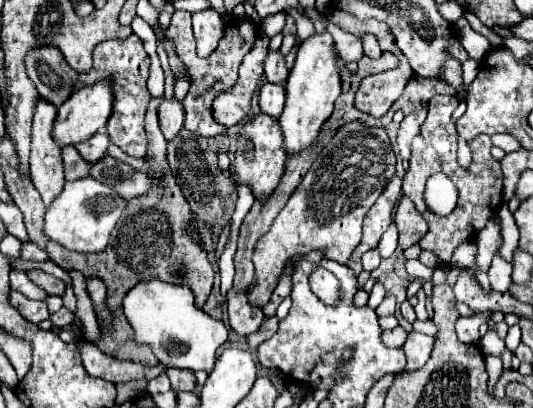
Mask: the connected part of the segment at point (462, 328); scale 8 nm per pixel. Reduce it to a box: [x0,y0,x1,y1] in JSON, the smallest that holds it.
[455,312,493,344]

